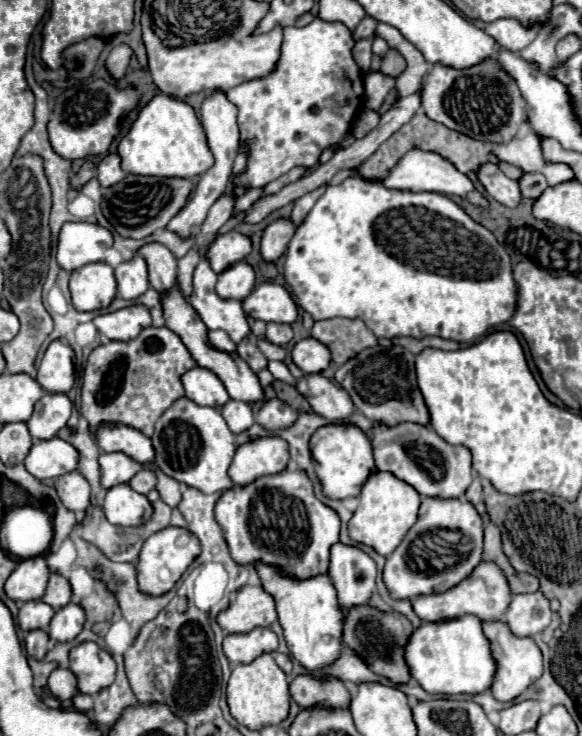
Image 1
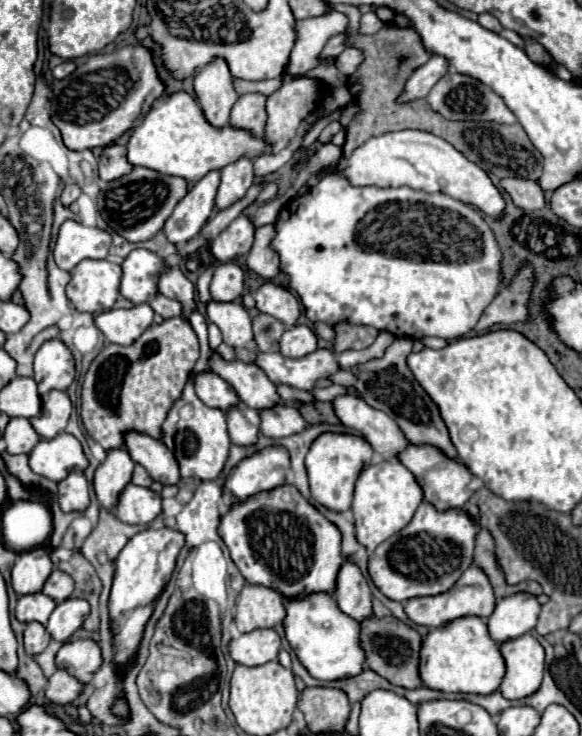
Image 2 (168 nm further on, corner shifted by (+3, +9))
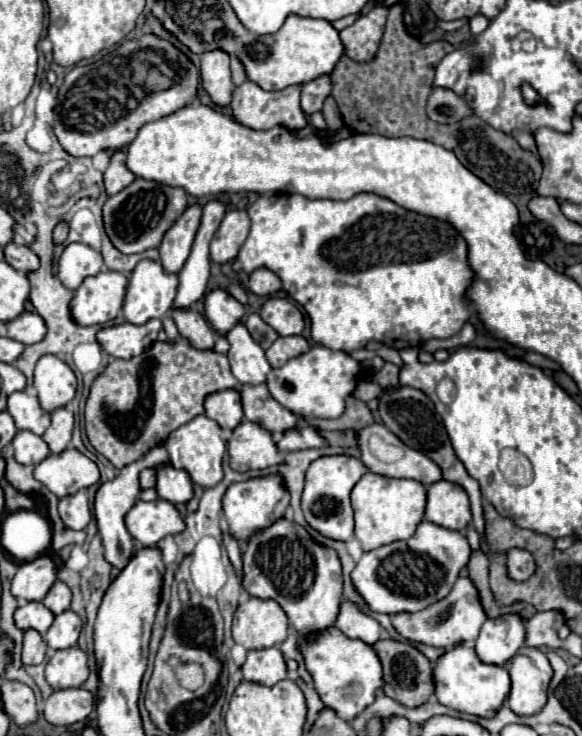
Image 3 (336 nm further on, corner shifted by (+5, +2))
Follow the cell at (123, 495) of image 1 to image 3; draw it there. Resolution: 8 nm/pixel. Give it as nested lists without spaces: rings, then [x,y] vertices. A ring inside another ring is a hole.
[[[137,500],[125,516],[125,526],[141,546],[155,546],[163,536],[177,534],[185,528],[183,518],[167,500]]]

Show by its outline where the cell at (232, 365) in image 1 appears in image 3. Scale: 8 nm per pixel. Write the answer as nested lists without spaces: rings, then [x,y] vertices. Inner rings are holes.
[[[247,384],[241,386],[241,402],[245,418],[261,424],[265,430],[273,434],[281,434],[289,428],[297,426],[297,416],[289,410],[283,410],[275,398],[271,398],[267,384]]]

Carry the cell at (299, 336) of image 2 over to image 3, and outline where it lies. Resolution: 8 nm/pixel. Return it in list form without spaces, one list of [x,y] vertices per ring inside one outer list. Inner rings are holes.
[[[287,336],[287,338],[277,338],[273,346],[267,350],[267,360],[269,364],[283,366],[287,360],[297,358],[309,350],[309,342],[303,336]]]

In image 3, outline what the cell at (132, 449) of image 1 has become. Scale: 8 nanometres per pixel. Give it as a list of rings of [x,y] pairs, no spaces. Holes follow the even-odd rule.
[[[161,464],[157,472],[157,494],[167,502],[189,502],[193,496],[193,482],[185,470],[177,470],[171,464]]]

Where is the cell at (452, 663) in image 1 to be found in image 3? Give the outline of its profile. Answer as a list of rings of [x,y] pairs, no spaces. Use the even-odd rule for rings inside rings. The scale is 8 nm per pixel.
[[[457,644],[455,648],[447,650],[443,656],[435,660],[433,682],[435,682],[435,696],[439,698],[441,704],[465,714],[477,714],[487,718],[501,708],[511,688],[509,674],[503,666],[481,662],[477,652],[465,644]]]

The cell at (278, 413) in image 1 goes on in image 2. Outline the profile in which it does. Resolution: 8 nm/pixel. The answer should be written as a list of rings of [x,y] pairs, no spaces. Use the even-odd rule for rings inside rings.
[[[277,405],[273,409],[261,411],[261,433],[265,437],[283,439],[305,431],[305,427],[309,427],[309,423],[301,417],[301,413],[295,407]]]

